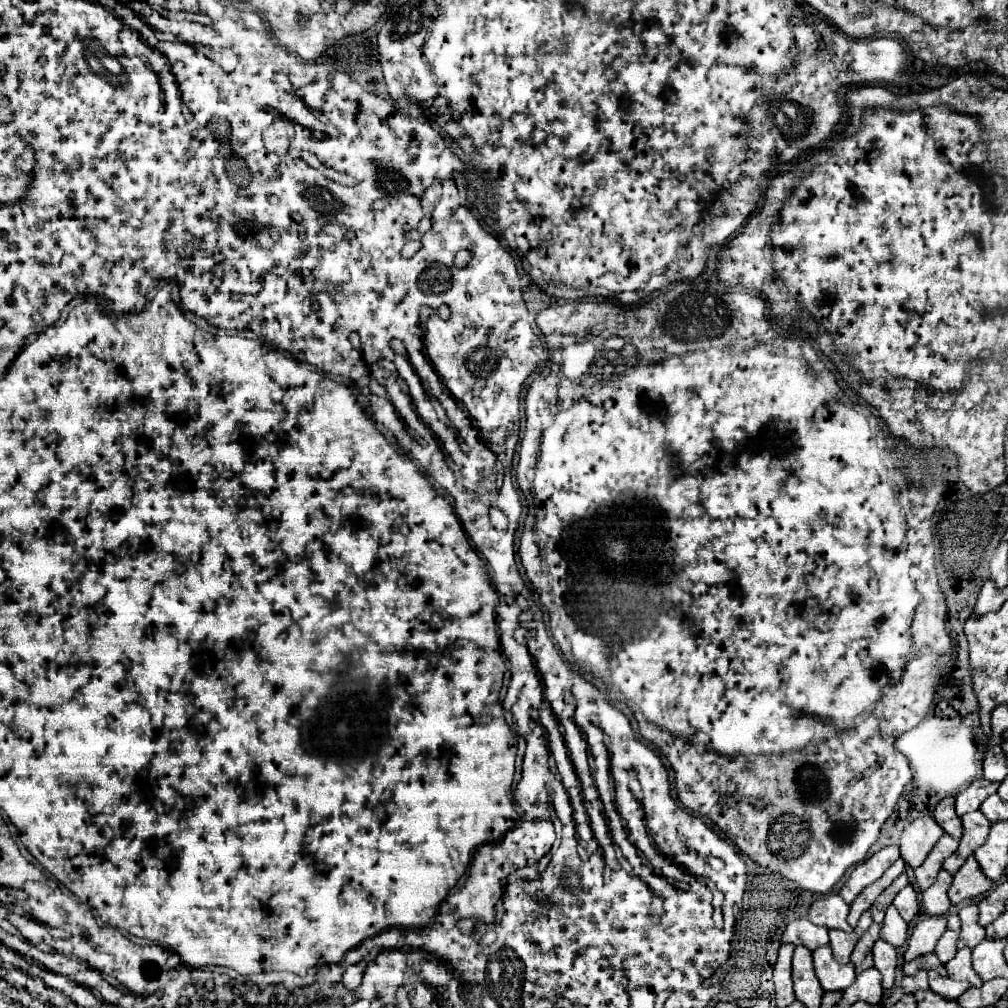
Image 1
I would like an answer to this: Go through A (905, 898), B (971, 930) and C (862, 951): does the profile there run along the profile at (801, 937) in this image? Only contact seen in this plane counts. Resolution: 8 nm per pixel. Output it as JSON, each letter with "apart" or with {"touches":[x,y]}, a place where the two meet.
{"A":"apart","B":"apart","C":"apart"}

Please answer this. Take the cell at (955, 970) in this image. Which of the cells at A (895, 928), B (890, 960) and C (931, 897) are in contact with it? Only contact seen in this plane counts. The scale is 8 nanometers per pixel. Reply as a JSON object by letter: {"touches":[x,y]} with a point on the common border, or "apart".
{"A":"apart","B":"apart","C":"apart"}

